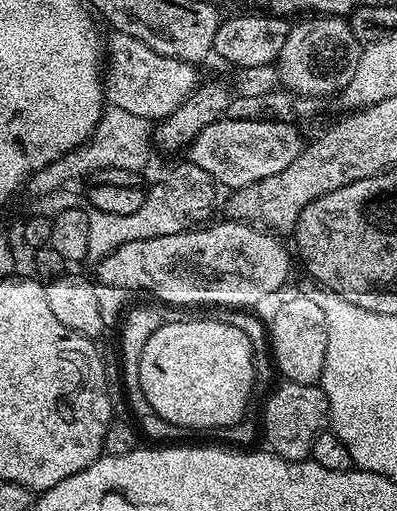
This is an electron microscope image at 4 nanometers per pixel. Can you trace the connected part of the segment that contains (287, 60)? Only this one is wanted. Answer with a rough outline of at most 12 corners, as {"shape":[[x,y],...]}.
{"shape":[[344,17],[290,27],[279,81],[327,98],[351,82],[363,46]]}

